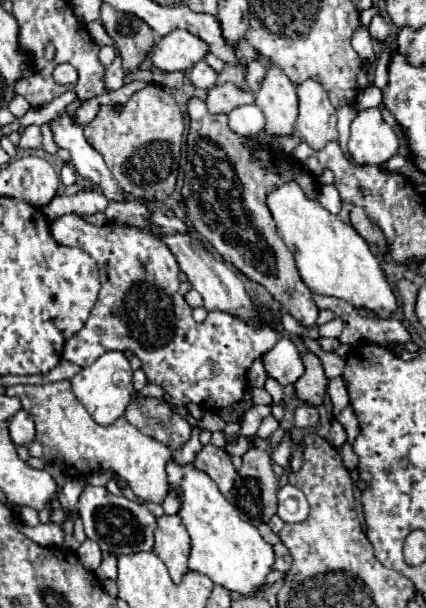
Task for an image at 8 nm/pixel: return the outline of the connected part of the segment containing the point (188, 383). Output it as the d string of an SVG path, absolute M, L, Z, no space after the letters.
M64 214L58 220L50 224L52 236L58 244L74 246L90 254L100 270L100 282L102 290L98 296L96 306L90 312L88 322L84 328L74 334L62 352L62 358L76 366L90 366L98 356L110 352L110 350L132 350L142 360L142 370L146 372L148 384L158 384L168 394L168 404L172 408L186 406L186 404L198 404L206 410L222 410L228 408L244 398L246 386L248 386L248 368L254 360L262 358L276 342L278 332L272 326L274 324L274 312L262 304L258 308L256 324L248 324L242 318L236 318L228 312L208 312L204 322L194 322L192 308L184 302L184 296L180 294L180 280L178 280L178 264L174 254L168 250L166 244L162 244L156 236L144 234L138 228L132 226L120 226L114 222L108 222L104 226L92 226L84 218L76 214Z

